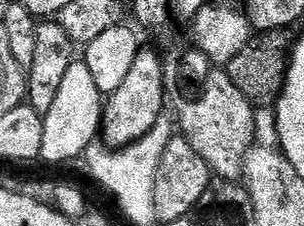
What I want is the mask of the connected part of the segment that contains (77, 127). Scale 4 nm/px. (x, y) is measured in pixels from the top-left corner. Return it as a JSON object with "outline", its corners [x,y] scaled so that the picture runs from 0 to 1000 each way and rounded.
{"outline":[[[247,265],[234,301],[207,332],[207,372],[181,420],[181,460],[168,496],[145,504],[148,580],[141,584],[141,673],[132,712],[227,717],[283,677],[293,650],[322,624],[332,566],[339,425],[299,354],[299,319],[273,265]]]}

